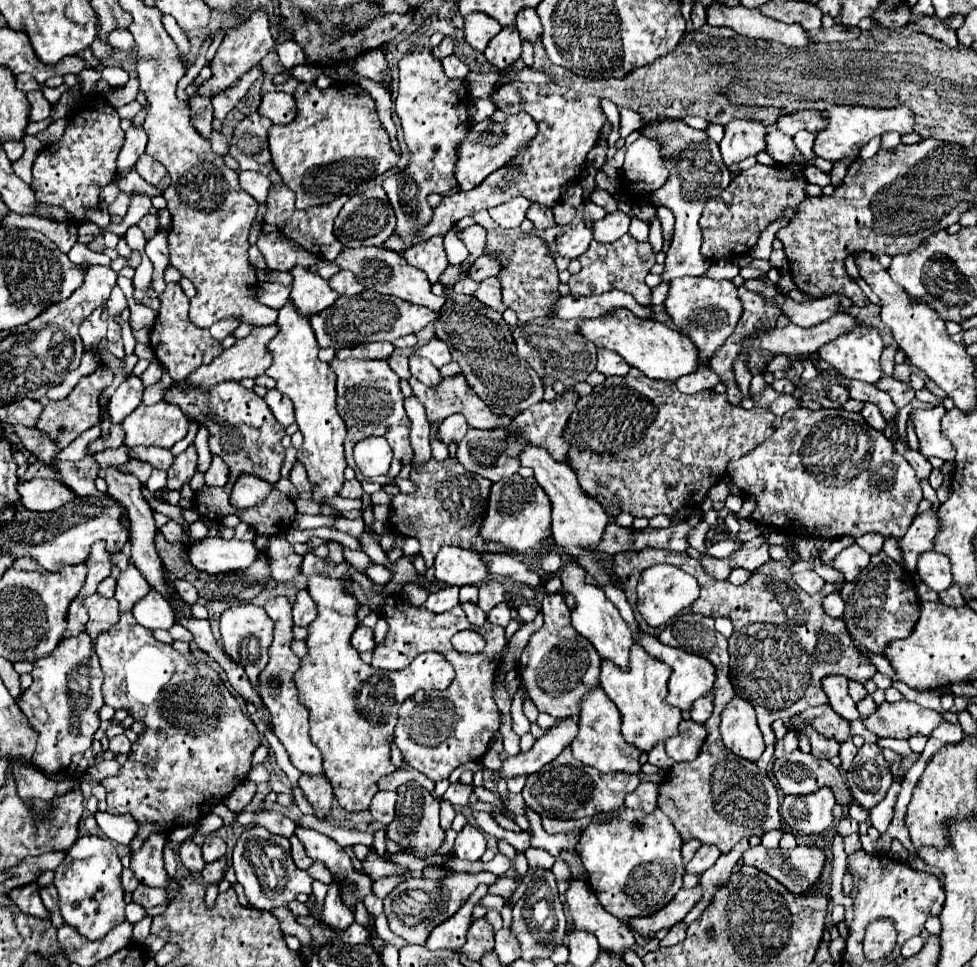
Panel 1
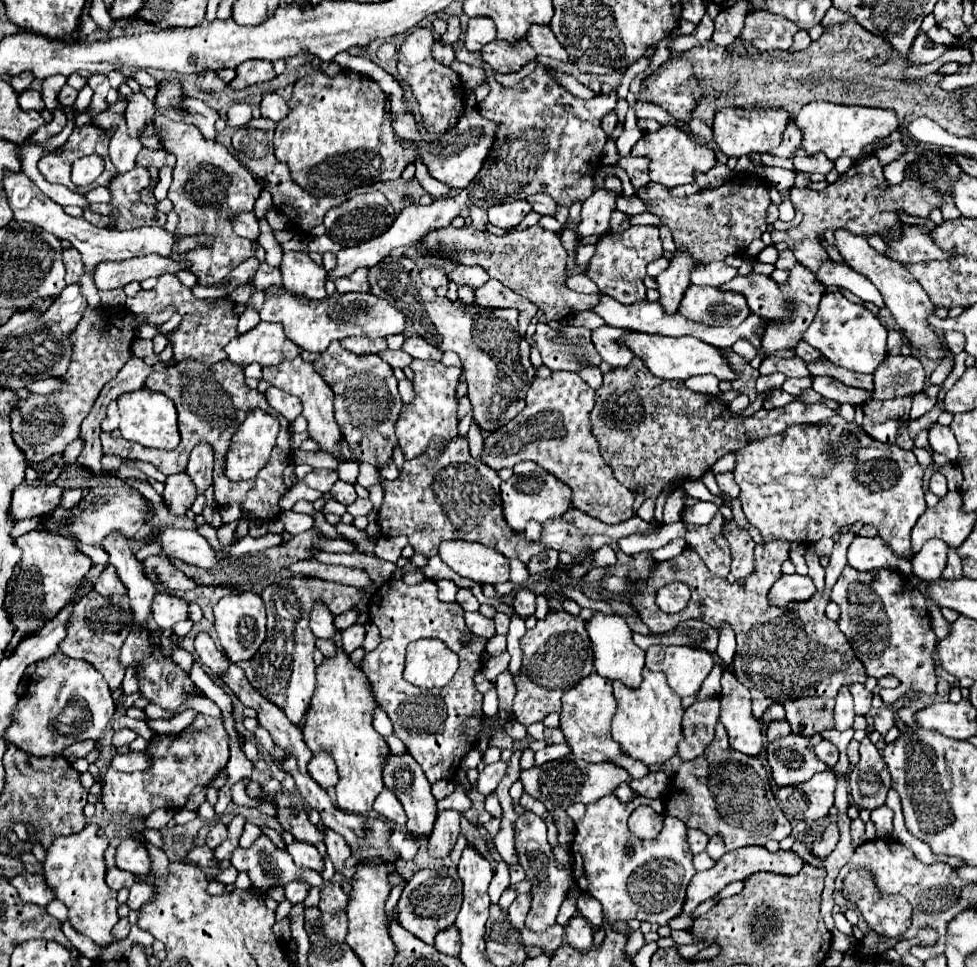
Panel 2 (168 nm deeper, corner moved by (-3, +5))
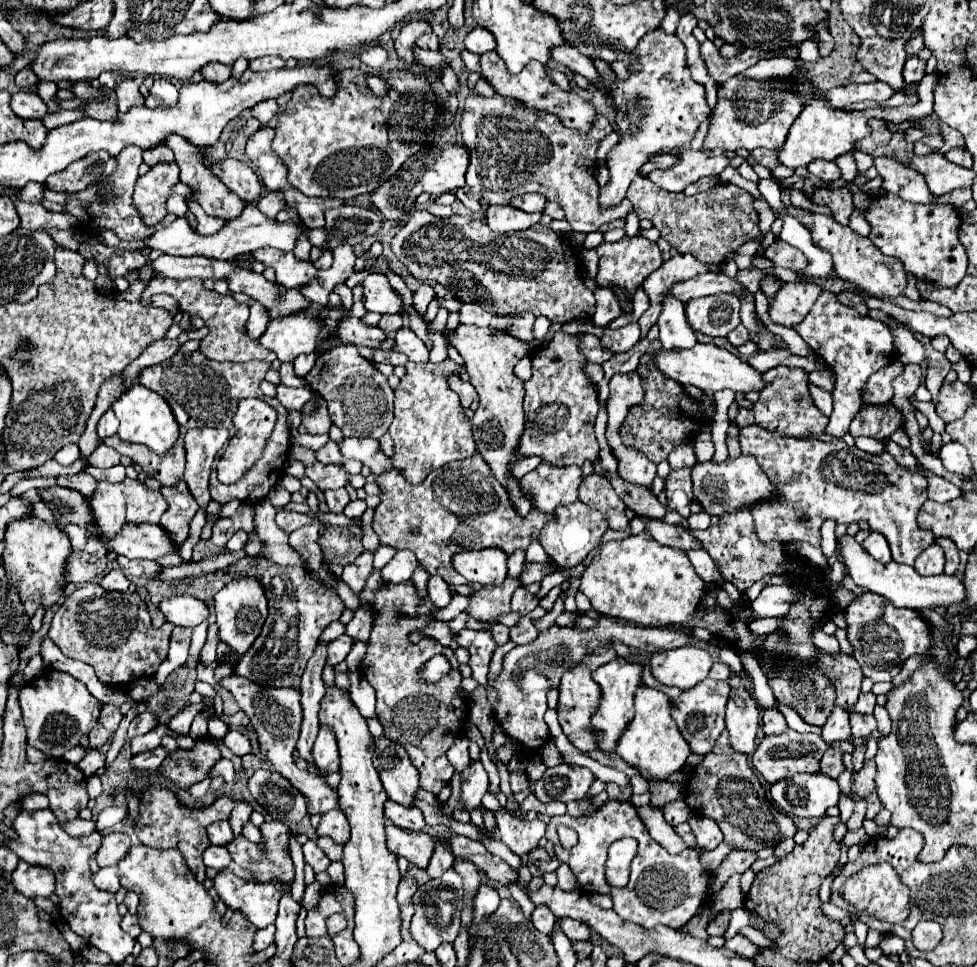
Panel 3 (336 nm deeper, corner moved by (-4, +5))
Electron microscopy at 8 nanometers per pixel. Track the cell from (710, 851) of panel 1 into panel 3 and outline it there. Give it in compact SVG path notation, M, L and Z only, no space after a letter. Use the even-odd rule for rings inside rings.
M692 815L688 823L692 827L692 833L698 839L700 849L716 849L722 843L720 827L716 827L716 821L702 815Z

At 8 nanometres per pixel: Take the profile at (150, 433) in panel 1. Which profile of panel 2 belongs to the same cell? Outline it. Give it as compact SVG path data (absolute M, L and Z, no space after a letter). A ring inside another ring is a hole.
M139 389L131 395L123 395L123 399L117 399L119 405L119 431L123 439L141 443L143 447L155 447L155 449L175 449L179 445L179 427L177 427L177 411L169 397L157 391Z

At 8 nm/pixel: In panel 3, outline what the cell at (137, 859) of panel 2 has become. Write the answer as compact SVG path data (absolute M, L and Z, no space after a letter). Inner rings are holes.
M110 833L102 839L102 845L98 849L98 865L100 867L110 867L118 865L124 855L128 855L130 843L126 839L126 833Z

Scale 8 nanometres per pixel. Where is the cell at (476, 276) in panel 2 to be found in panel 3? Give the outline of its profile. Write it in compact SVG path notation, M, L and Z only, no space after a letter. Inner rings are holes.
M436 283L436 285L434 285L434 291L436 291L436 297L442 299L442 301L440 301L442 307L446 307L448 311L460 311L462 301L456 299L456 295L452 295L446 287L440 287L440 283Z

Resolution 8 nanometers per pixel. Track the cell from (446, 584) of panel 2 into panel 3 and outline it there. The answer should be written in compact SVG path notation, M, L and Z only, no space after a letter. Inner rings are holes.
M432 575L430 581L428 581L428 595L432 599L432 603L436 607L446 607L450 601L452 601L452 593L450 593L450 587L444 579L440 579L438 575Z

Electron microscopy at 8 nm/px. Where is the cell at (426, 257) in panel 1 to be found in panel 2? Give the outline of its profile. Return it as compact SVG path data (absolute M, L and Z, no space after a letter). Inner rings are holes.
M425 267L421 271L421 281L427 285L427 287L441 287L441 285L447 285L447 277L443 275L441 269L435 269L435 267Z

